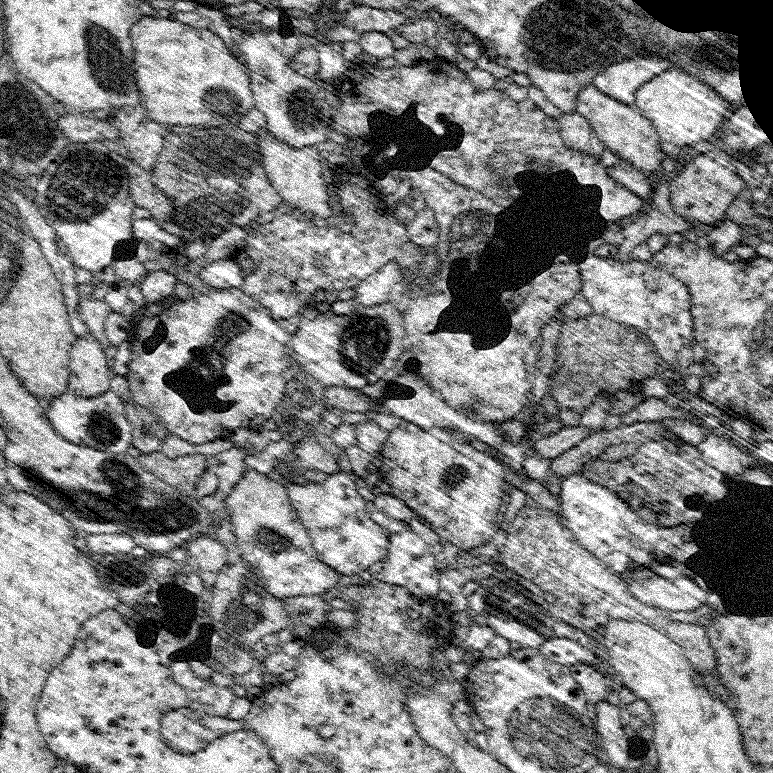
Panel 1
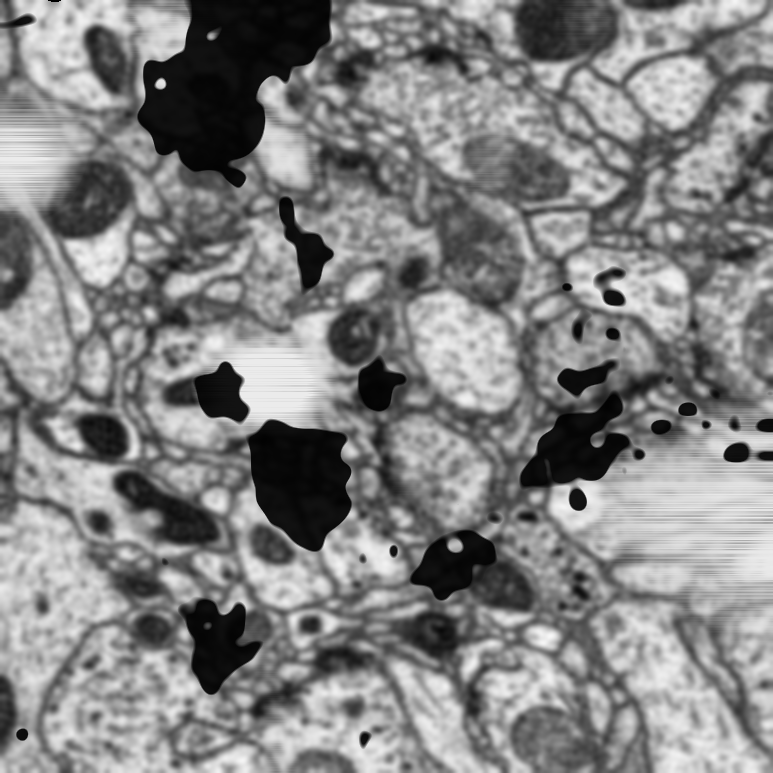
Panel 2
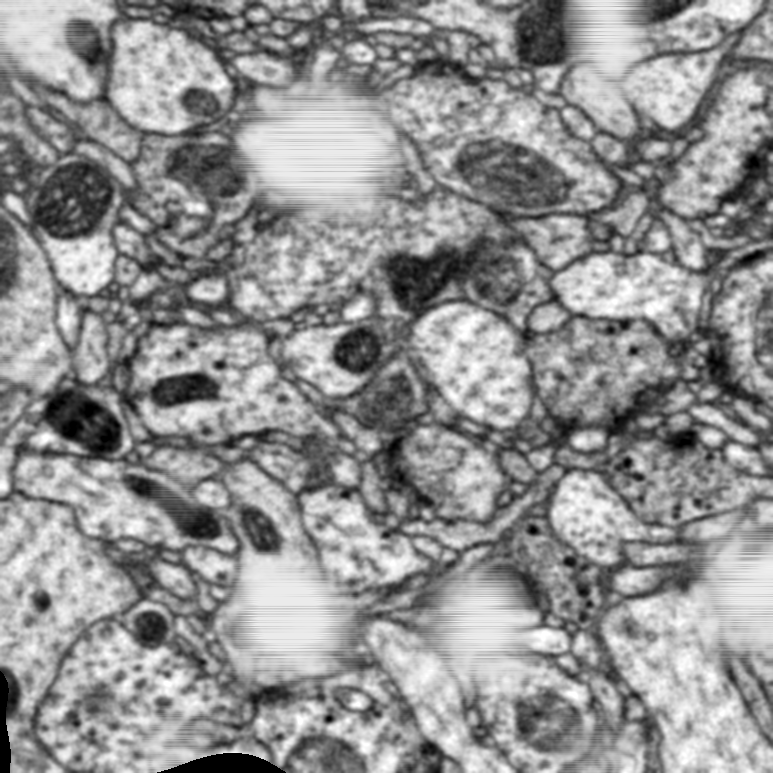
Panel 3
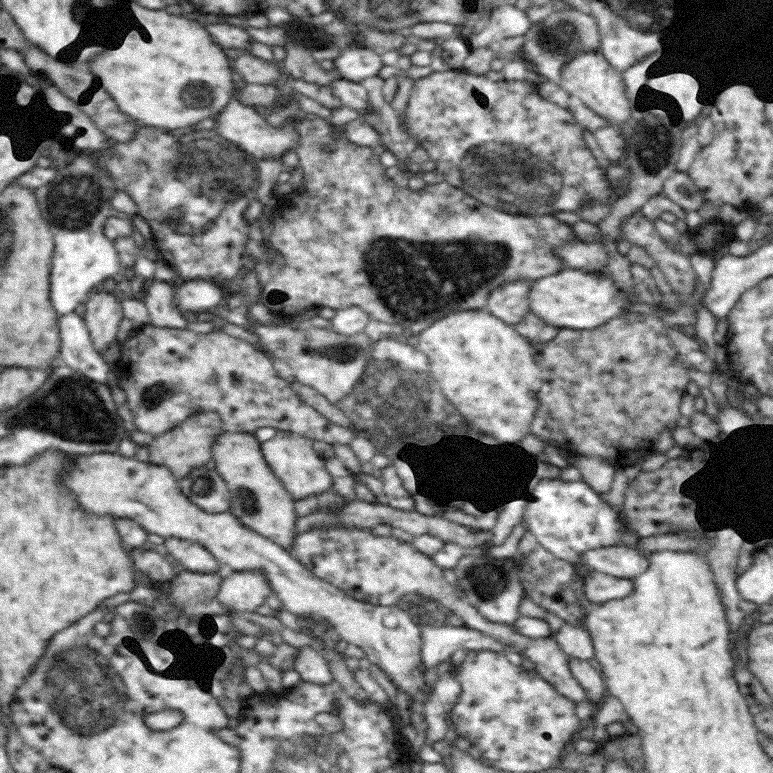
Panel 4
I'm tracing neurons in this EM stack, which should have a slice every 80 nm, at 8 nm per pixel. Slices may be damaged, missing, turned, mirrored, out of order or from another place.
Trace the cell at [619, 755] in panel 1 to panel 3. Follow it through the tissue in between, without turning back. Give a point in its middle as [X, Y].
[605, 690]

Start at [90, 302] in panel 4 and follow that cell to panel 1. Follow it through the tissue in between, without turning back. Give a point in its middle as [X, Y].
[89, 367]

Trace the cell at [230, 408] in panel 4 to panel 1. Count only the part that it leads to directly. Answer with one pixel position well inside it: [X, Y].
[214, 362]

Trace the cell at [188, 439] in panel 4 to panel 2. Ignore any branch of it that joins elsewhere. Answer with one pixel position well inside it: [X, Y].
[192, 478]

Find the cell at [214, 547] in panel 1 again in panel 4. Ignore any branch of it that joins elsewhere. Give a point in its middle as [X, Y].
[195, 558]

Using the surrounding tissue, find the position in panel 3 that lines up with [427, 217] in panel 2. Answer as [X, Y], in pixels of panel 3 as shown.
[430, 227]

